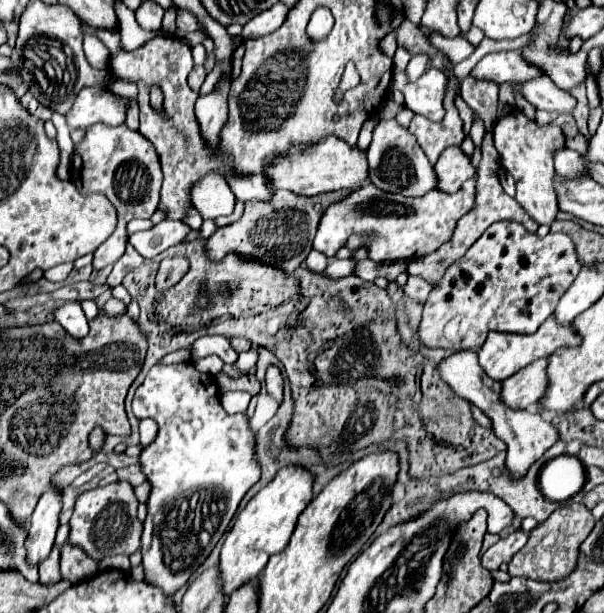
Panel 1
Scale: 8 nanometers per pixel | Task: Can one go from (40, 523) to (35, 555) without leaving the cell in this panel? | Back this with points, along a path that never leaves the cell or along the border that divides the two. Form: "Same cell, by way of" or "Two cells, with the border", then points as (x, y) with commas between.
Same cell, by way of (42, 535), (35, 554)

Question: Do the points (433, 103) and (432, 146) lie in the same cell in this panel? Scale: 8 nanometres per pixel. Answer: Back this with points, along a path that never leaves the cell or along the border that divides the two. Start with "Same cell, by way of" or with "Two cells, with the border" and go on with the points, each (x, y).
Two cells, with the border (415, 113), (422, 114), (426, 119), (435, 122), (443, 120), (446, 114), (444, 95), (450, 81)

